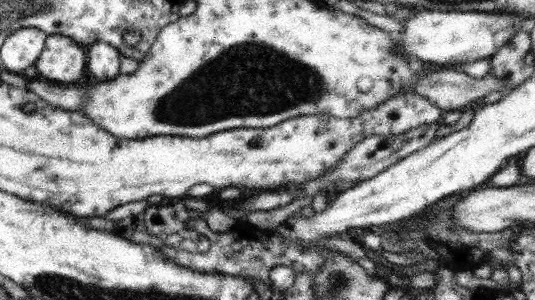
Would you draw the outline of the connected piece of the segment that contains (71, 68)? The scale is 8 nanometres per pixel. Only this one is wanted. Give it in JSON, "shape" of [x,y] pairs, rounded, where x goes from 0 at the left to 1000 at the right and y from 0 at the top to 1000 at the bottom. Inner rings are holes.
{"shape":[[[90,120],[86,127],[86,160],[79,167],[79,180],[71,187],[64,227],[71,240],[71,253],[82,253],[90,273],[101,267],[101,273],[138,273],[146,260],[153,260],[153,233],[164,207],[164,180],[153,153],[146,153],[135,127],[127,120]]]}

